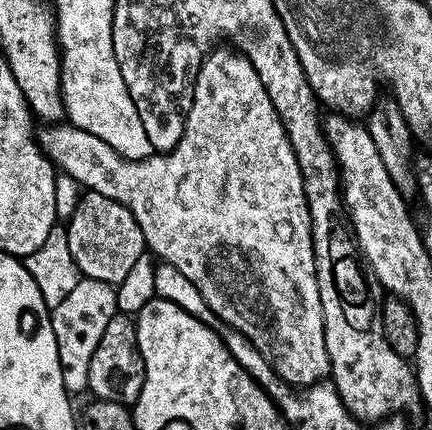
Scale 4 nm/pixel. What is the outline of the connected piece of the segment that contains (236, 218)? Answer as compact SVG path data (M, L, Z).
M228 46L217 47L205 56L200 72L196 76L192 105L184 123L182 138L178 146L174 146L169 152L153 154L141 160L127 160L122 154L118 154L118 150L114 150L114 146L102 142L102 138L97 138L86 130L75 128L73 124L64 122L59 126L41 128L44 129L41 132L39 129L38 132L40 151L52 161L53 165L63 170L70 178L74 178L81 189L97 192L106 198L114 198L114 202L126 206L126 210L134 214L134 222L138 222L142 230L147 251L163 263L174 266L174 270L182 270L182 274L186 274L186 278L194 282L206 306L210 306L210 310L214 310L214 314L222 318L229 329L232 327L234 331L241 332L252 343L249 344L251 351L262 354L265 362L276 371L276 375L285 384L289 386L319 384L329 375L326 334L322 322L322 302L318 298L318 278L316 277L318 248L313 244L312 219L304 193L304 175L300 173L298 158L290 146L284 124L274 110L274 102L270 102L270 94L266 86L262 86L262 78L258 78L258 70L250 66L246 57Z

